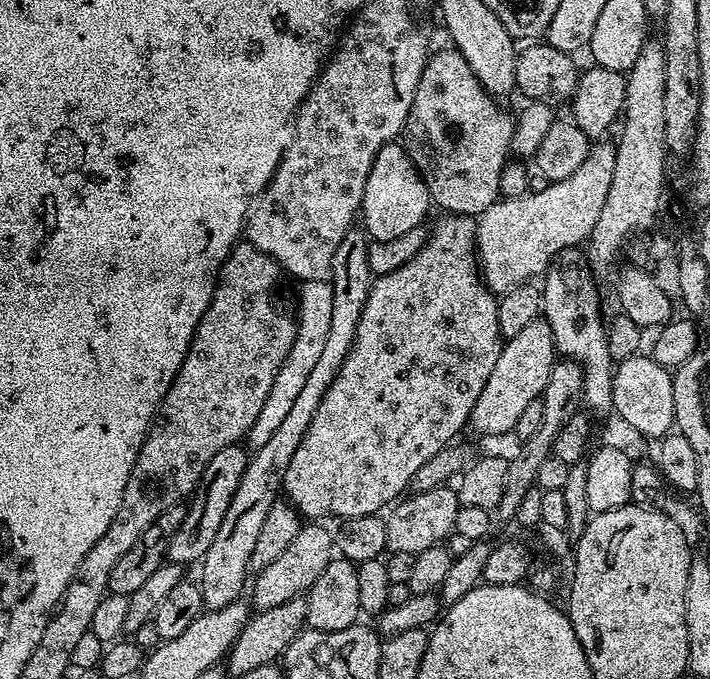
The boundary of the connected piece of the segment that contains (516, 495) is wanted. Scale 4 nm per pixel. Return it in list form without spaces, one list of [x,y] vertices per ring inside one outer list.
[[[561,359],[550,374],[550,382],[546,382],[546,390],[542,397],[544,402],[542,426],[536,431],[536,435],[520,440],[518,444],[520,449],[517,450],[516,457],[508,460],[506,490],[502,490],[502,502],[498,502],[498,506],[494,509],[497,521],[515,521],[516,511],[523,496],[531,488],[537,487],[538,466],[542,466],[542,462],[546,462],[546,458],[552,455],[554,438],[558,438],[558,430],[562,430],[562,426],[566,426],[566,422],[570,422],[570,418],[574,418],[581,411],[583,398],[584,372],[575,360]]]

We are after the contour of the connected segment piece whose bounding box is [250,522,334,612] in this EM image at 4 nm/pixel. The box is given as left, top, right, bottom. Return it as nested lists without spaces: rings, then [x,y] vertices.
[[[308,522],[301,526],[298,530],[298,538],[294,538],[294,542],[286,546],[286,554],[274,558],[270,566],[255,573],[250,584],[250,592],[252,588],[250,604],[253,609],[265,612],[274,606],[282,606],[282,602],[290,602],[294,598],[304,596],[310,590],[310,586],[318,582],[322,570],[326,570],[326,566],[334,558],[333,537],[330,532],[328,536],[327,530],[320,524],[323,523]]]

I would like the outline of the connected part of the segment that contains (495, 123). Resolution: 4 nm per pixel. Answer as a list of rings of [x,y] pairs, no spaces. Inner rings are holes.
[[[455,47],[436,50],[429,55],[428,65],[418,78],[418,90],[414,90],[414,102],[404,123],[402,143],[420,177],[426,182],[429,201],[448,214],[479,218],[485,210],[501,199],[502,170],[509,163],[512,151],[514,120],[499,108],[497,101],[478,82],[470,62],[462,58]]]

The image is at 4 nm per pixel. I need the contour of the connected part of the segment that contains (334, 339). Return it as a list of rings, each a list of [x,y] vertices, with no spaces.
[[[353,230],[346,234],[346,238],[342,238],[342,242],[338,242],[338,250],[334,250],[334,262],[330,277],[330,283],[334,290],[334,307],[330,313],[330,331],[326,333],[326,343],[318,358],[318,363],[311,368],[306,383],[302,385],[302,390],[294,402],[294,407],[286,413],[286,418],[282,418],[282,423],[278,426],[278,430],[274,430],[272,437],[262,447],[255,449],[249,455],[248,465],[242,474],[242,482],[238,482],[238,490],[234,490],[234,498],[230,498],[230,507],[226,509],[226,518],[222,518],[222,526],[218,526],[218,535],[215,536],[213,544],[210,545],[210,550],[206,550],[203,560],[199,561],[200,577],[198,577],[198,583],[205,609],[222,608],[230,602],[241,599],[242,593],[240,591],[243,588],[245,591],[246,581],[250,576],[248,563],[250,562],[250,554],[254,554],[254,542],[258,539],[258,529],[261,528],[262,522],[266,519],[266,513],[269,512],[272,503],[281,495],[286,466],[290,466],[290,458],[294,458],[298,446],[302,446],[302,438],[306,436],[306,430],[310,428],[310,422],[314,418],[314,410],[318,410],[318,402],[322,402],[322,394],[326,394],[326,390],[330,390],[330,382],[334,382],[334,378],[354,342],[354,334],[358,330],[358,318],[362,318],[362,306],[366,306],[366,298],[372,289],[374,279],[368,261],[369,243],[369,237],[363,231]]]

